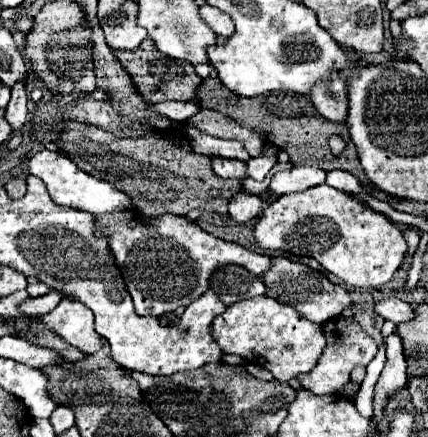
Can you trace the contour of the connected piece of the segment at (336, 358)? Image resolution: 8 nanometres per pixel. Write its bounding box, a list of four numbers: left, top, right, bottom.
[298,319,378,395]

